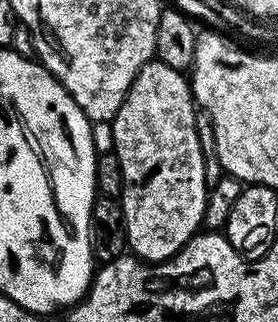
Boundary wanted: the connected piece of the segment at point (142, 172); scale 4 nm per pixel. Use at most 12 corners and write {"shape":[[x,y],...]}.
{"shape":[[153,59],[110,122],[127,248],[169,261],[204,224],[189,78]]}

